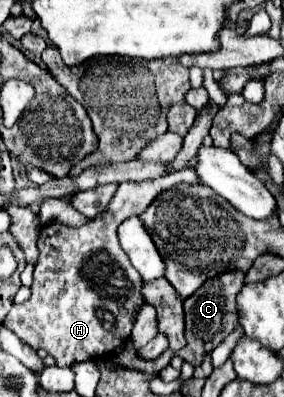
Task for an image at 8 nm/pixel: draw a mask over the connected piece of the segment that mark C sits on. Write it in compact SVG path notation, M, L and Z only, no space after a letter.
M227 271L215 279L205 281L201 289L197 289L183 305L185 309L185 347L177 353L183 361L189 361L193 367L201 365L203 359L237 327L237 311L235 297L243 287L241 271Z

